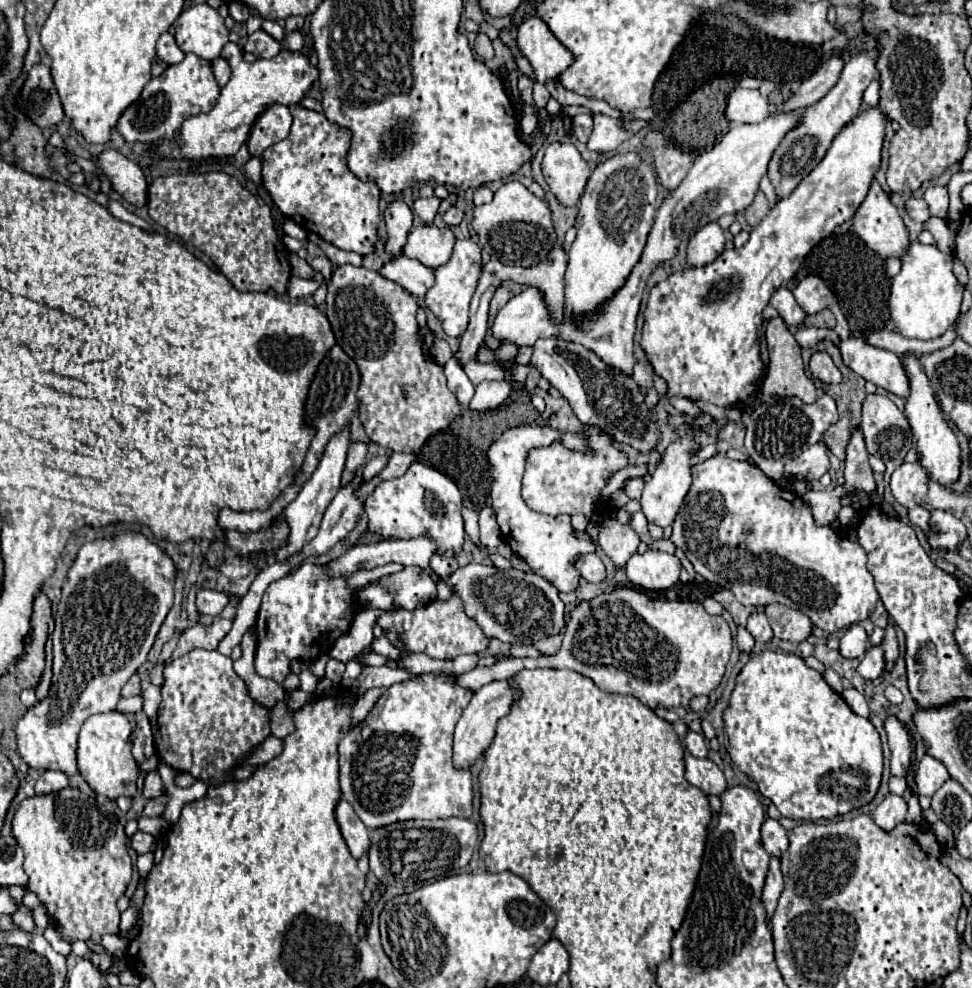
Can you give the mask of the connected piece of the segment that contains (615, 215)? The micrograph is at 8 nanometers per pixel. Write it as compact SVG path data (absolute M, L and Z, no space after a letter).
M635 151L613 155L599 163L581 195L577 239L569 251L565 273L565 311L589 313L609 299L629 277L645 247L657 213L655 171Z

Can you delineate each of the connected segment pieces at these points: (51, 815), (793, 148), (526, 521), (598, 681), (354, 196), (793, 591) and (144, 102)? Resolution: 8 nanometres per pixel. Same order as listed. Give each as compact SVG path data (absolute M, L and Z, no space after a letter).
M65 787L55 793L35 795L21 801L13 817L13 837L23 847L25 863L23 869L29 875L27 887L47 907L53 923L57 925L65 941L93 939L99 941L105 933L117 933L119 909L117 899L125 893L131 881L131 857L127 853L129 839L119 831L117 817L103 811L103 833L101 833L101 809L95 797L83 795L75 787Z
M877 49L871 53L863 51L859 55L853 55L845 63L837 85L823 99L819 99L815 105L811 105L801 115L797 127L793 127L783 137L783 141L775 149L771 163L769 163L769 179L771 179L779 199L787 197L799 185L799 181L803 181L811 173L811 169L815 169L815 163L819 163L819 159L823 159L823 155L829 151L835 135L839 135L839 131L847 123L851 123L851 119L855 119L855 115L859 115L863 91L873 81L873 77L879 75L877 67L875 67L875 59L877 59Z
M521 425L521 427L505 431L489 447L487 457L489 457L489 465L491 465L491 477L493 477L493 481L491 481L491 507L495 511L503 541L511 547L511 551L515 555L523 557L539 577L553 583L559 591L569 593L579 583L579 573L575 571L575 559L583 553L593 553L595 547L591 541L577 537L577 531L573 529L569 515L551 517L551 515L531 511L531 507L527 507L521 497L521 479L523 479L529 451L535 447L549 447L557 439L563 443L563 447L567 447L571 451L591 455L589 445L571 431L561 431L561 429L553 429L553 427Z
M619 587L613 591L599 593L591 601L583 601L571 611L571 621L563 637L561 651L557 655L539 657L539 659L499 659L489 667L477 667L469 673L463 673L457 683L477 691L479 687L495 681L507 679L521 669L535 667L555 667L571 669L595 681L595 685L609 693L623 693L637 697L647 707L689 707L691 697L709 695L721 681L725 665L729 661L733 635L723 617L709 615L701 603L681 603L681 601L653 601L647 593L633 587Z
M291 105L289 111L293 115L293 125L291 125L289 137L267 147L261 155L263 187L269 191L277 209L283 215L293 217L295 223L301 225L305 231L317 233L323 241L327 241L343 251L355 251L363 257L371 255L379 241L381 191L375 181L361 181L349 171L347 151L351 147L351 131L347 131L345 127L339 127L337 123L331 123L323 113L305 109L301 105Z
M715 455L693 465L691 491L679 509L671 541L693 563L695 571L709 583L729 589L743 605L763 609L769 603L783 603L805 613L815 627L837 633L855 623L865 621L879 599L873 577L867 571L867 555L857 541L849 541L830 526L819 527L811 515L811 507L791 489L781 489L763 475L753 463L733 461Z
M187 53L181 63L169 65L161 77L151 79L143 87L141 97L125 109L115 129L127 143L155 145L161 139L173 139L179 135L179 127L183 127L185 119L211 111L219 99L219 91L221 87L213 77L211 63Z

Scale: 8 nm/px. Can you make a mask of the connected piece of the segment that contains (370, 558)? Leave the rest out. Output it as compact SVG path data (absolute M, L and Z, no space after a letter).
M419 535L419 537L413 537L413 539L397 539L397 541L379 541L379 543L371 543L371 545L355 545L345 555L341 555L339 559L335 559L335 561L329 563L329 573L331 575L351 575L351 573L355 573L359 569L375 569L375 567L387 565L387 563L417 565L421 569L429 570L437 586L437 599L447 601L451 597L452 591L445 583L440 581L439 577L429 567L429 559L435 553L437 553L437 543L429 535Z

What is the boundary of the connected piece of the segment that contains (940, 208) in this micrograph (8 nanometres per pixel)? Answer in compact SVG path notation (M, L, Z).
M929 187L925 191L925 201L931 209L931 215L933 217L945 217L947 215L947 207L949 207L949 193L947 193L947 187Z

